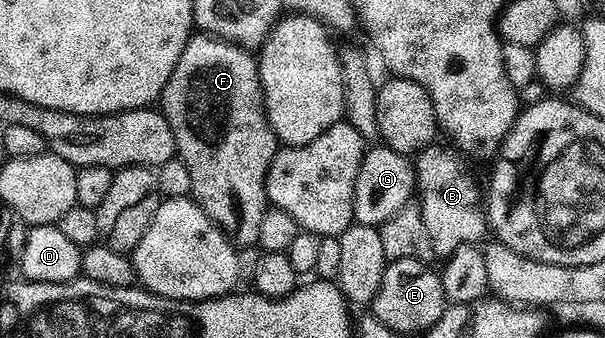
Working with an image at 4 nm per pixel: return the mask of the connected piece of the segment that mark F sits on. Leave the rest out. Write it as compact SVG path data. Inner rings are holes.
M193 34L166 85L162 96L162 110L174 129L179 158L190 169L191 198L211 217L217 227L234 237L237 244L245 243L246 246L255 248L260 242L262 221L270 210L266 180L268 170L276 159L278 140L264 109L260 68L257 60L248 55L251 54L245 48L211 34Z

